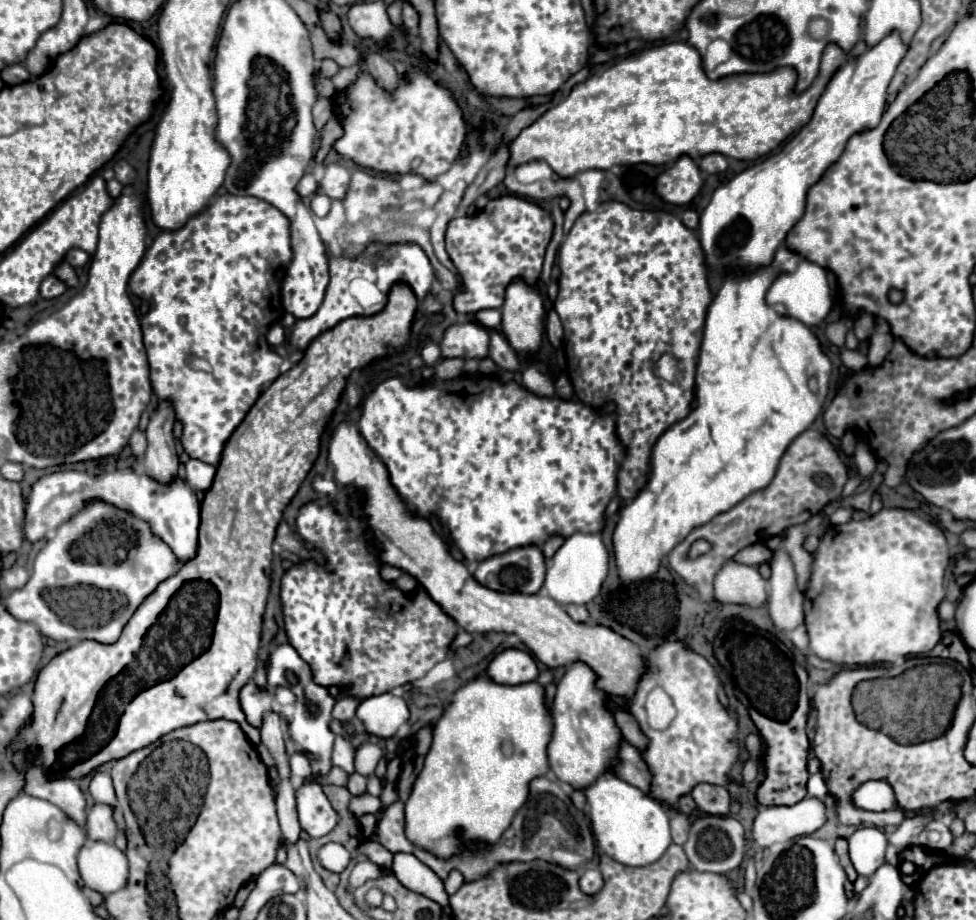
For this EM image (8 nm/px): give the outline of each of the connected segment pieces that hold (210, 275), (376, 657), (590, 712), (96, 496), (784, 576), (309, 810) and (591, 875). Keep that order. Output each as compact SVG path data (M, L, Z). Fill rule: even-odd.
M224 194L224 196L218 196L206 210L202 210L200 214L192 216L182 228L178 230L164 230L160 232L152 246L146 250L142 262L138 264L138 268L132 272L130 276L130 290L132 286L142 286L138 288L138 296L142 298L154 298L154 294L162 288L168 288L170 284L176 284L176 300L182 298L182 304L184 304L184 316L180 312L180 344L164 344L164 336L162 336L162 328L160 328L160 338L156 338L156 344L154 344L154 338L152 338L152 344L146 344L146 348L150 350L148 354L148 364L150 364L150 380L152 380L152 388L158 396L158 400L172 400L174 402L174 412L176 412L176 420L180 420L184 424L184 432L182 432L182 446L184 450L188 452L190 458L198 458L202 462L208 462L212 466L218 464L220 460L220 454L222 454L222 448L228 440L228 436L232 434L232 430L244 420L246 412L252 408L252 404L258 400L260 392L264 386L268 386L270 382L274 382L278 376L280 376L280 366L284 364L284 360L272 350L272 346L268 346L266 342L266 332L270 328L272 322L278 322L276 316L282 318L284 310L282 310L282 302L280 302L280 284L282 284L282 278L290 266L290 260L292 260L292 248L290 248L290 230L288 230L290 222L286 222L286 216L274 208L272 204L256 198L256 196L234 196L234 194Z
M320 498L300 510L296 526L302 540L306 540L310 546L318 546L328 560L326 566L318 566L314 562L292 566L282 576L280 586L280 598L284 606L284 628L288 640L298 650L298 654L310 664L316 682L322 682L322 686L326 688L340 688L348 684L348 694L366 698L388 692L394 686L402 686L406 682L414 682L422 678L436 662L446 658L448 646L456 632L454 620L442 614L440 606L426 592L418 590L418 594L408 596L380 578L380 562L374 558L374 550L362 540L358 540L358 536L362 534L362 524L358 518L350 514L336 514L330 508L328 500Z
M576 662L558 682L552 708L552 726L548 760L552 772L560 780L582 790L590 786L590 782L594 782L602 770L610 770L610 758L614 758L614 746L618 746L618 738L622 738L622 734L614 726L606 700L594 690L594 672L586 664Z
M118 468L102 474L88 474L80 470L60 470L38 478L36 484L32 486L32 492L26 504L26 520L24 520L26 538L30 542L38 542L46 538L46 534L54 532L60 524L74 518L80 510L86 508L86 504L94 500L102 500L106 504L116 506L118 510L132 514L134 518L144 520L150 526L152 536L168 544L180 563L190 560L196 554L200 504L192 486L180 476L162 484L136 468Z
M782 548L774 552L770 568L772 576L768 580L768 612L776 630L790 632L804 624L804 596L798 594L794 566Z
M308 778L302 784L298 784L296 806L300 826L302 830L310 830L312 838L320 838L334 830L338 816L318 780Z
M588 868L588 870L580 876L580 890L582 890L584 894L588 894L588 896L594 896L596 892L600 892L602 884L604 884L602 874L600 874L600 870L596 870L596 868Z

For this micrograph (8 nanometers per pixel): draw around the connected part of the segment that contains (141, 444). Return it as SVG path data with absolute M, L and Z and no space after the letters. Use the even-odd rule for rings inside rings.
M136 428L136 430L132 432L132 436L130 436L130 448L134 450L136 458L142 456L142 452L144 452L144 448L146 448L146 436L144 436L144 432L142 432L140 428Z

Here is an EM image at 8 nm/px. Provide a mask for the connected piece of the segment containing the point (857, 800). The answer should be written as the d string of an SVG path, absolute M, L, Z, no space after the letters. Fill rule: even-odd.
M866 782L854 792L854 804L862 810L890 810L894 806L894 790L886 782Z

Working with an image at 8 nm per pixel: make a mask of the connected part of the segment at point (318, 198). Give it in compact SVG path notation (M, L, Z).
M314 194L312 196L312 204L310 204L310 208L312 208L312 212L316 214L316 216L326 216L328 214L328 210L330 210L330 198L326 198L324 194Z

